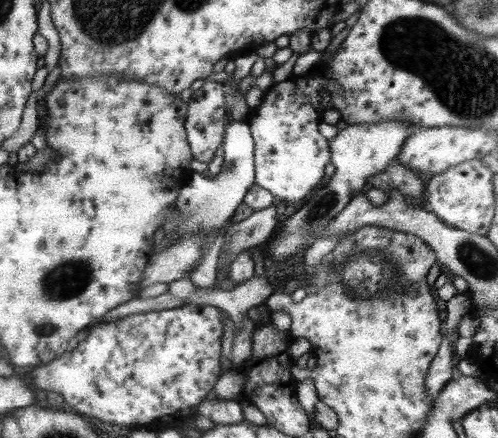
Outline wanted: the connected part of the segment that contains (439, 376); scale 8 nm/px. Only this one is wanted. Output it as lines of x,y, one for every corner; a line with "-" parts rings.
444,336
436,356
430,362
424,378
424,386
426,386
425,394
432,400
436,399
441,394
444,385
452,380
452,352
456,352
455,344
456,341
450,343
448,337

